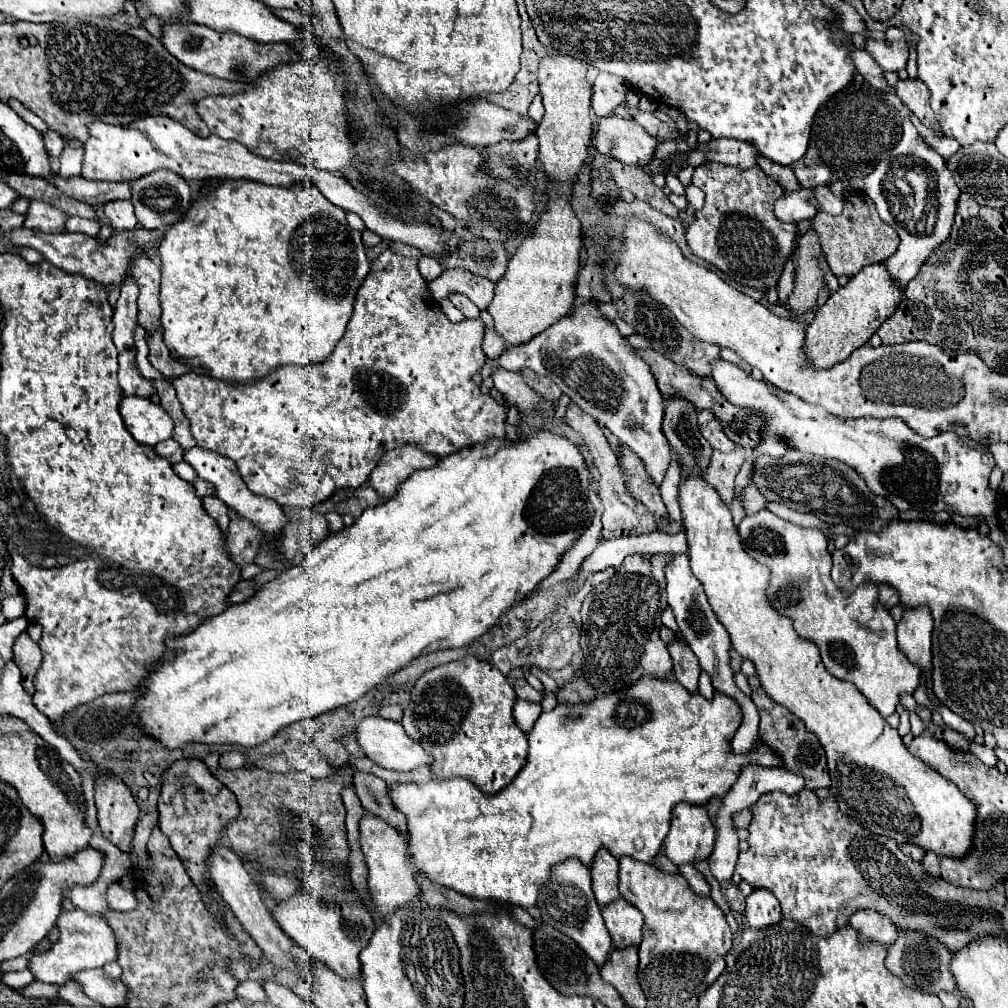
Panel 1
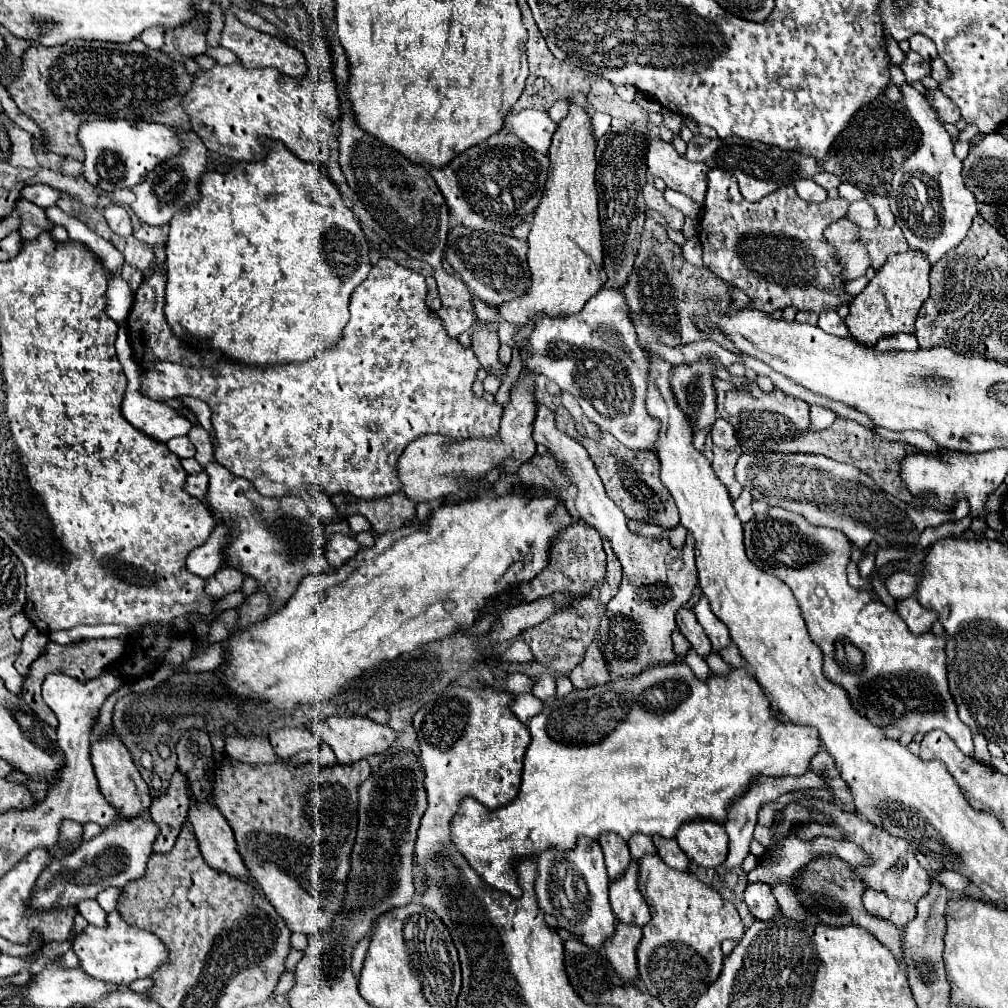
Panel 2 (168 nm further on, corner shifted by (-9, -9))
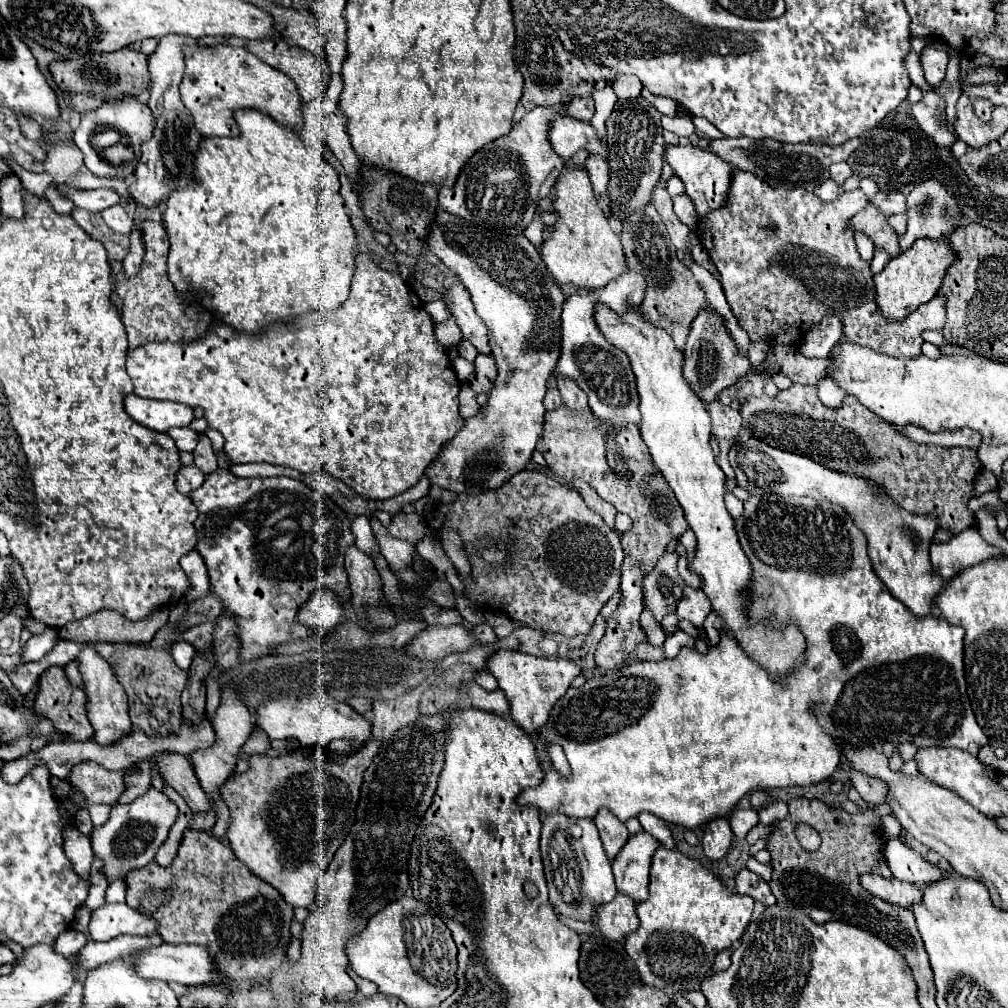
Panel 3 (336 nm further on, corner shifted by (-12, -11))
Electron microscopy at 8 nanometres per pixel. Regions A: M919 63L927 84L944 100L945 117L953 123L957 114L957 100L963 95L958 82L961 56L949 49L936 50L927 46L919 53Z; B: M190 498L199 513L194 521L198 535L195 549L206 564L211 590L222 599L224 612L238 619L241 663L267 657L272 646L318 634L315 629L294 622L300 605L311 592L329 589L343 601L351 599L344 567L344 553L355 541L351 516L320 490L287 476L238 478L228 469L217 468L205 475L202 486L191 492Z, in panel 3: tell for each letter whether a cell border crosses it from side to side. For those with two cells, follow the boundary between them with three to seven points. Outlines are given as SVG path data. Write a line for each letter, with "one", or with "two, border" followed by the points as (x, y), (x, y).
A: two, border (950, 51), (948, 53), (945, 73), (933, 87)
B: one

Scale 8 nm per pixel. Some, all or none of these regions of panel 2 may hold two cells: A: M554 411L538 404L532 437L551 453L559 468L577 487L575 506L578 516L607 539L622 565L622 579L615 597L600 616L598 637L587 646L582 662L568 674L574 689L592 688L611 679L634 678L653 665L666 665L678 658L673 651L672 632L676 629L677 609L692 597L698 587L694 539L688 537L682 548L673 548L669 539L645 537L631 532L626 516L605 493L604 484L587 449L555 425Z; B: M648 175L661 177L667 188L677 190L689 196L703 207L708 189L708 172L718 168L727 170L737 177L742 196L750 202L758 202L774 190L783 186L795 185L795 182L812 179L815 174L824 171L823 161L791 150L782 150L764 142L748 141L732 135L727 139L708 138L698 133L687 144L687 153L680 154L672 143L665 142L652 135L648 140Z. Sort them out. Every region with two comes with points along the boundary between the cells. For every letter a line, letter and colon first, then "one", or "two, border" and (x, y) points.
A: two, border (597, 638), (603, 658), (607, 662), (609, 675), (612, 678)
B: two, border (685, 154), (687, 158), (703, 162), (710, 168)

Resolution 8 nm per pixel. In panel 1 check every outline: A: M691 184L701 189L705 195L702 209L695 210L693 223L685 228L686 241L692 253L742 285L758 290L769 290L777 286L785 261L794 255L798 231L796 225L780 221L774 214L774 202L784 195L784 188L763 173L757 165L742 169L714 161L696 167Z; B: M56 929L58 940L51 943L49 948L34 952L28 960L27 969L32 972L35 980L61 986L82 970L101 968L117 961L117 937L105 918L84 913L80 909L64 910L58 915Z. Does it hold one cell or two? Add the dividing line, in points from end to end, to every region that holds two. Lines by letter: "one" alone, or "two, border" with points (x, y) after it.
A: one
B: one

